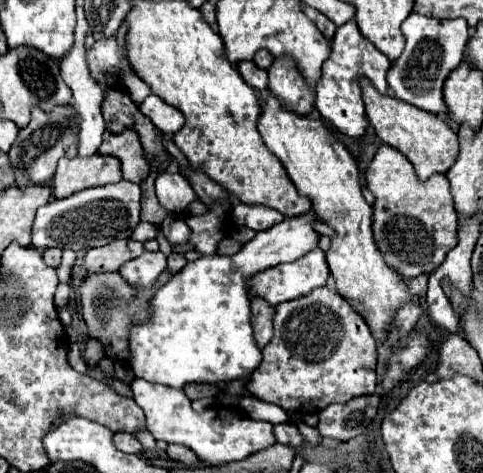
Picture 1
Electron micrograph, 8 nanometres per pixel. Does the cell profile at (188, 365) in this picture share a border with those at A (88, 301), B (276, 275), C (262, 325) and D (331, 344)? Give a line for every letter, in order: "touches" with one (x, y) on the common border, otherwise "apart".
A: touches (137, 322)
B: touches (274, 265)
C: touches (252, 325)
D: touches (258, 365)

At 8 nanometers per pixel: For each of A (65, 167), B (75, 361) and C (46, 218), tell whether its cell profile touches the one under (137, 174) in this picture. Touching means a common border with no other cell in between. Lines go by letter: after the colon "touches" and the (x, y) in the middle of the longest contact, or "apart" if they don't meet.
A: touches (116, 158)
B: apart
C: touches (130, 180)

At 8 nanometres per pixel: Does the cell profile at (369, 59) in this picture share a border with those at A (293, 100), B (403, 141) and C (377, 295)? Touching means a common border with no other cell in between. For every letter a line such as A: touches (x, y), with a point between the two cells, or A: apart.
A: touches (314, 101)
B: touches (362, 99)
C: touches (323, 118)

